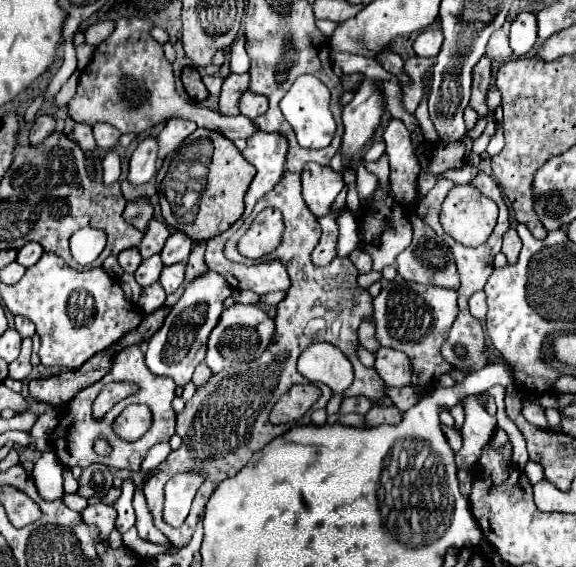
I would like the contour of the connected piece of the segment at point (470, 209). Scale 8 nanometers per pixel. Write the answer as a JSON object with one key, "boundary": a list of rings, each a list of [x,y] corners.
{"boundary":[[[468,183],[468,185],[454,185],[454,189],[448,191],[440,213],[440,223],[454,241],[460,241],[462,245],[468,247],[476,247],[478,243],[488,239],[488,235],[496,225],[496,217],[498,217],[498,205],[486,195],[478,193],[476,187]]]}

